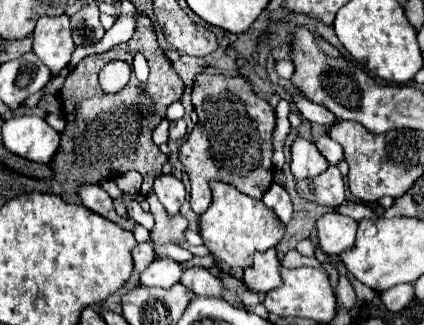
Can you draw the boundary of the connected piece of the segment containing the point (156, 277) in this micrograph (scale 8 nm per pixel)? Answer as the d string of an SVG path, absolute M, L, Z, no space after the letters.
M155 256L155 260L141 272L141 286L159 286L171 288L181 278L181 264L169 256Z

